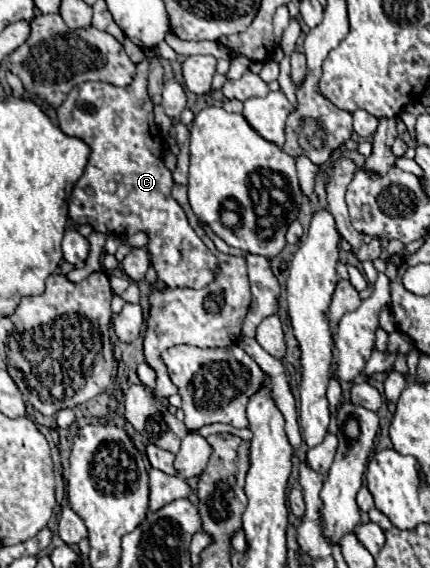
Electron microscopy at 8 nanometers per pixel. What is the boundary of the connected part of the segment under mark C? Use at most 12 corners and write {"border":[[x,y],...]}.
{"border":[[83,82],[57,110],[89,144],[77,224],[145,232],[167,288],[205,288],[217,258],[171,196],[147,96]]}

